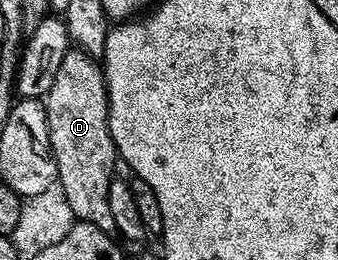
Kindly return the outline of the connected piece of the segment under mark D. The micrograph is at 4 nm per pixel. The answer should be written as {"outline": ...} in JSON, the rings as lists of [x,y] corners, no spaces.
{"outline":[[[71,47],[70,52],[64,54],[64,62],[60,62],[60,71],[52,81],[52,90],[48,90],[44,103],[52,142],[52,154],[56,158],[58,171],[56,184],[62,189],[66,204],[72,210],[75,221],[91,224],[109,234],[116,233],[116,221],[112,218],[111,208],[108,207],[108,186],[116,176],[114,172],[116,153],[108,126],[108,90],[101,63],[86,52]]]}

